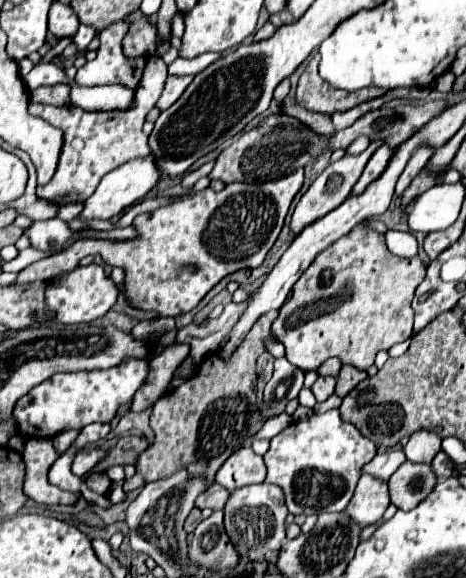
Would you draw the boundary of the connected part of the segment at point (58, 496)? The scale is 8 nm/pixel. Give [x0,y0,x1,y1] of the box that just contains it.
[23,439,79,505]

